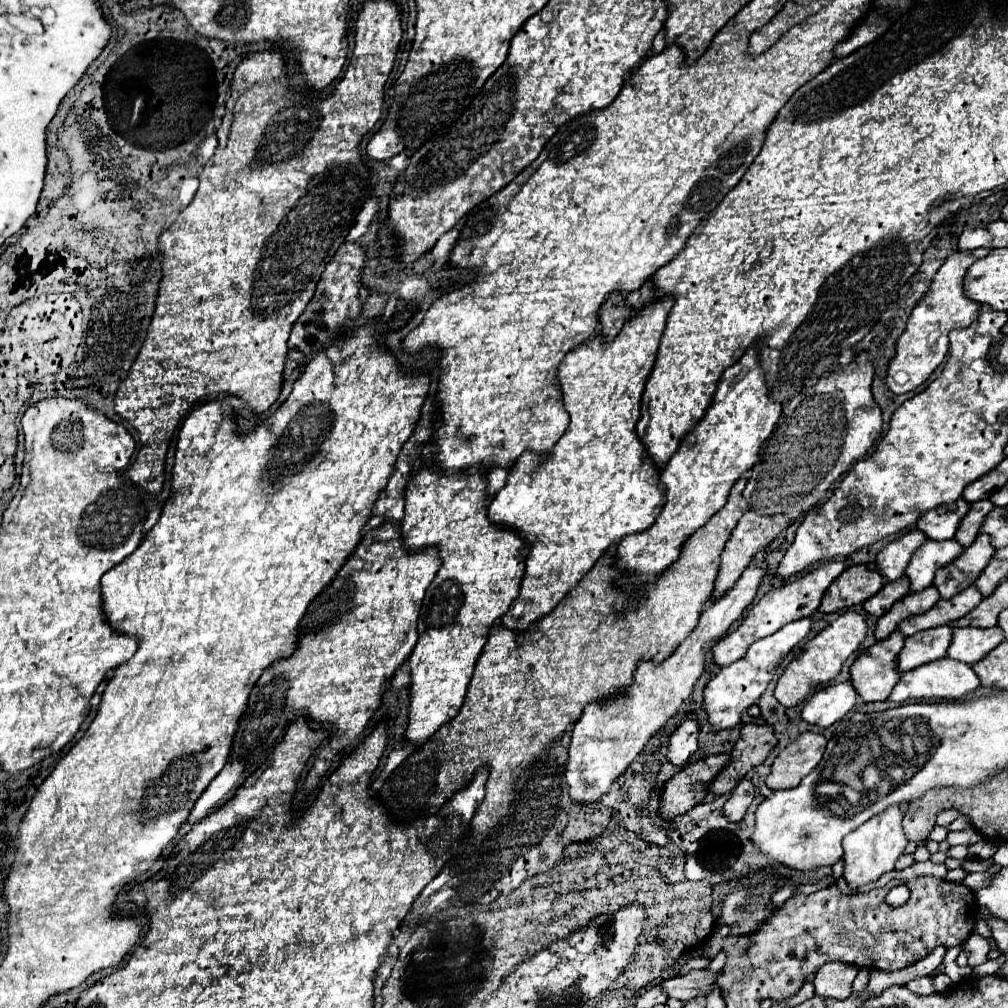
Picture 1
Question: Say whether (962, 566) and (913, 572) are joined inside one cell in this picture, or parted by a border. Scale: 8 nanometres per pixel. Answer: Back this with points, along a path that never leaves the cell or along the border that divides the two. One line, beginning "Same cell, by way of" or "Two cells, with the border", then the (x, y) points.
Two cells, with the border (933, 584), (936, 572), (941, 570), (941, 567), (949, 566), (949, 563), (960, 557), (963, 554), (964, 548)

